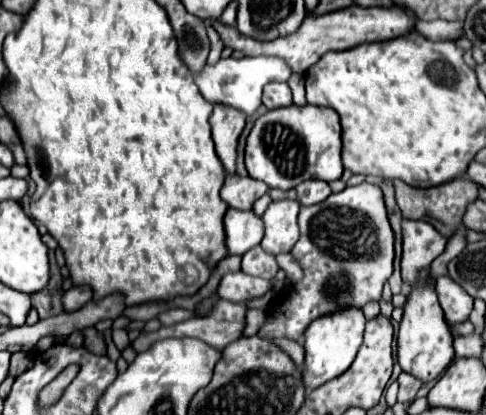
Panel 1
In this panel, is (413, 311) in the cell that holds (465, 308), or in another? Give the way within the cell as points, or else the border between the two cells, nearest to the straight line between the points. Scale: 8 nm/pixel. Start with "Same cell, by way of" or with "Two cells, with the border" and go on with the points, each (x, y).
Two cells, with the border (435, 281), (434, 288), (440, 306), (444, 311), (444, 318), (447, 320), (447, 323), (451, 325)

